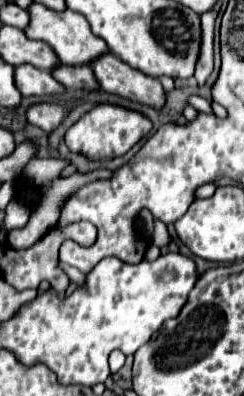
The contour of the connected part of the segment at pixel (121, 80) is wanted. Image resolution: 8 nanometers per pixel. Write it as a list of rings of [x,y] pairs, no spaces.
[[[106,52],[98,56],[96,60],[92,60],[88,66],[92,68],[102,90],[140,102],[140,104],[154,106],[154,108],[164,106],[162,84],[156,78],[146,76],[136,68],[130,68],[128,64],[118,60],[114,54]]]

